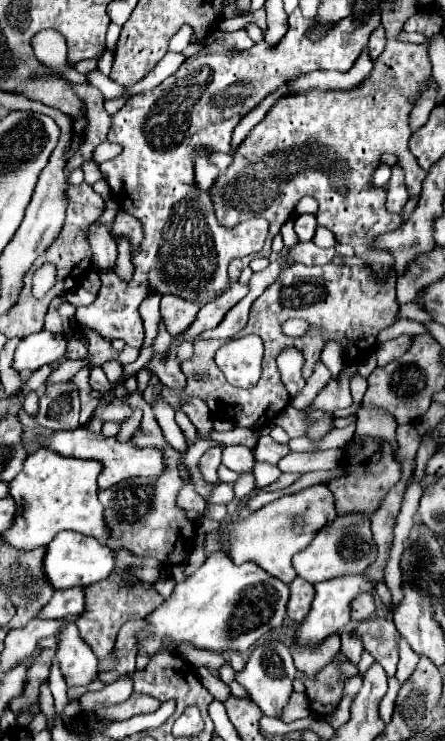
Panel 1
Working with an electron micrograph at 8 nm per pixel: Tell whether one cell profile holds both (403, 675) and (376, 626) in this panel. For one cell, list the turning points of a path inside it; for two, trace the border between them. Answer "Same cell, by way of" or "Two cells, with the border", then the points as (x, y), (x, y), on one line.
Two cells, with the border (395, 676), (396, 666), (399, 662), (400, 657), (399, 647), (402, 638)

